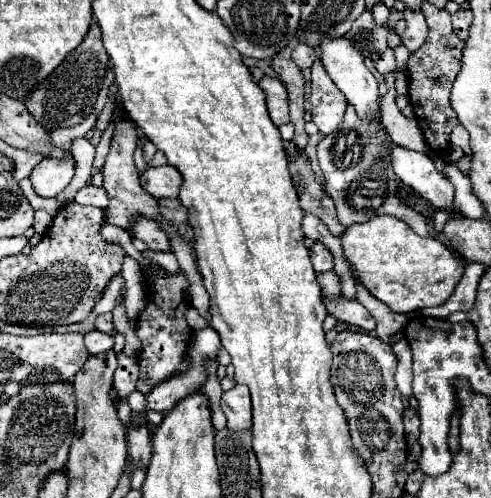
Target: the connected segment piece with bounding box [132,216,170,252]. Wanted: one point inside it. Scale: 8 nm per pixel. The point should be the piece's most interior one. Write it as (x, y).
(148, 231)

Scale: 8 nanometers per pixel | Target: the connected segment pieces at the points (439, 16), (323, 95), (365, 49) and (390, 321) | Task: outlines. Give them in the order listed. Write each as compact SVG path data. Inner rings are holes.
M424 2L422 14L426 16L430 30L426 44L418 52L412 52L408 60L408 98L430 150L444 152L450 146L450 132L458 124L456 112L450 106L450 90L452 80L456 80L456 72L460 72L460 52L464 50L464 40L452 32L448 10L440 10Z
M316 60L312 66L310 84L312 84L312 92L310 92L312 122L318 126L322 134L330 134L338 128L338 124L344 118L344 110L346 110L344 94L332 84L320 60Z
M366 10L348 32L350 40L356 44L356 50L366 58L372 54L382 54L388 48L388 24L376 24L372 10Z
M352 272L352 278L354 278L354 284L356 284L356 300L366 306L366 310L374 316L376 320L376 334L378 338L382 338L384 342L390 340L392 334L396 334L404 324L406 324L406 316L404 314L396 314L392 312L384 302L376 300L366 288L364 284L360 284L360 280L356 280L356 272Z

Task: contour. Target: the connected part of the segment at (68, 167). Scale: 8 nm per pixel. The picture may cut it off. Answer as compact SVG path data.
M44 158L32 172L30 172L30 182L32 188L38 196L52 198L58 196L72 180L74 176L74 164L68 160L52 160Z

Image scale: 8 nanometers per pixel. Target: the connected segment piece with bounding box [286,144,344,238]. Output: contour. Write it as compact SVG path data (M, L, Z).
M286 144L286 156L288 156L290 176L292 176L294 188L298 192L302 210L318 216L328 226L332 236L340 238L344 234L344 226L336 220L334 202L326 194L322 182L318 182L316 174L312 172L308 156L304 152L300 152L300 148L296 148L294 144Z

